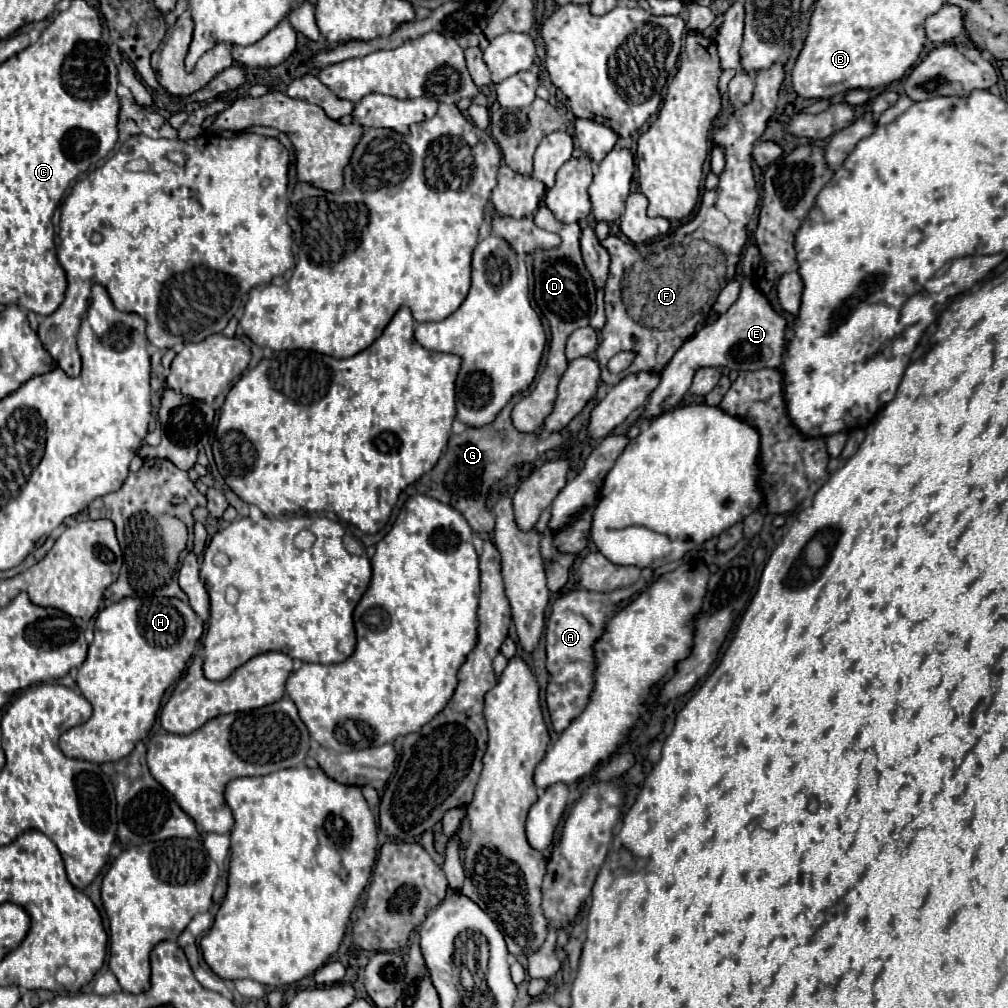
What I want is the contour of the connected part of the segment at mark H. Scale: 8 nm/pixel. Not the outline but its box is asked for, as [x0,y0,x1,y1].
[60,598,204,764]

